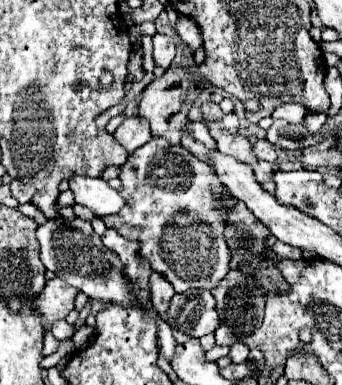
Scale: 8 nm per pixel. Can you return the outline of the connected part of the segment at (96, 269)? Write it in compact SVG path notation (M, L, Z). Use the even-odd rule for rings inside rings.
M47 220L37 228L37 240L41 244L41 262L45 264L47 270L55 272L61 280L65 280L69 286L81 290L93 300L101 300L105 304L119 304L125 308L131 306L141 306L147 316L153 316L157 322L157 342L159 342L159 352L165 360L171 360L175 356L175 348L179 346L175 336L171 334L169 324L159 316L159 312L151 304L151 292L149 288L139 288L135 282L131 282L125 272L119 256L109 250L103 242L101 236L97 236L91 228L91 222L85 220Z

